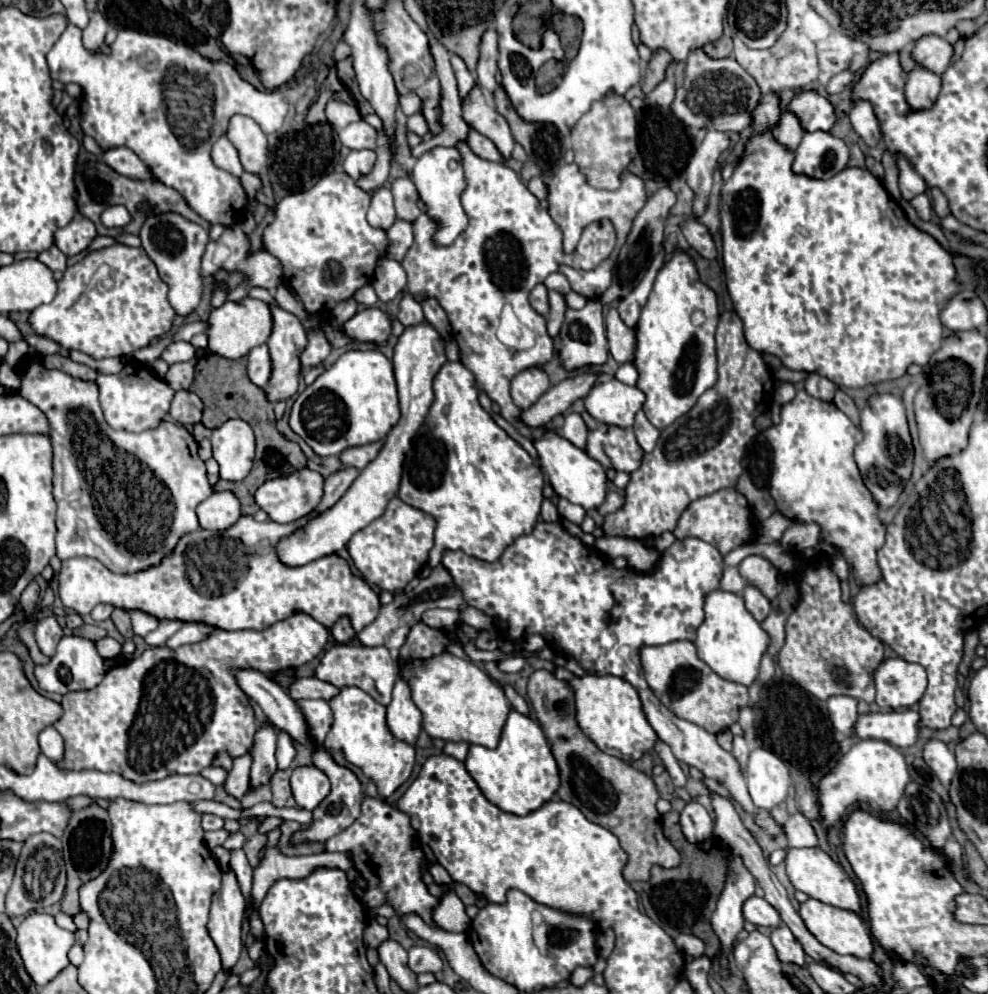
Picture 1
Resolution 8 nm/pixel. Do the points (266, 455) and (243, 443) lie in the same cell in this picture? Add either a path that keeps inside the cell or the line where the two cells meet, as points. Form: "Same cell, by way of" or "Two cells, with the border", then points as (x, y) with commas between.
Two cells, with the border (212, 429), (222, 426), (227, 420), (241, 419), (252, 426), (256, 438), (256, 456), (248, 476), (244, 480), (236, 482), (220, 479)

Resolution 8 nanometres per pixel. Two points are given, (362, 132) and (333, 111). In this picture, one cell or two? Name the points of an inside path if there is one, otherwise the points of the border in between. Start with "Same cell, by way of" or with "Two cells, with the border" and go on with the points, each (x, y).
Two cells, with the border (336, 133), (339, 130), (342, 130), (345, 126), (348, 126), (353, 122), (358, 122), (360, 119), (362, 119)

